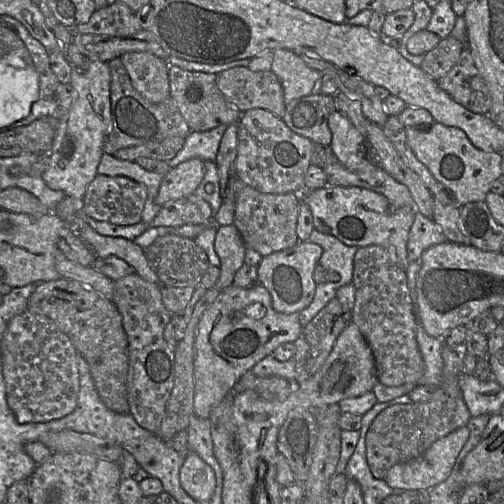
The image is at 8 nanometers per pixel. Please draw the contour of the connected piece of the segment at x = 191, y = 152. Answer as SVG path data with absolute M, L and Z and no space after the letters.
M222 124L208 131L190 132L182 149L167 164L170 168L174 168L191 158L199 158L204 162L215 162L221 139L227 127L227 125Z

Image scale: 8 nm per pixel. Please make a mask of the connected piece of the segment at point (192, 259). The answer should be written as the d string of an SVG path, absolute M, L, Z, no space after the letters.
M168 234L144 249L151 269L162 286L194 287L211 266L207 254L193 239Z

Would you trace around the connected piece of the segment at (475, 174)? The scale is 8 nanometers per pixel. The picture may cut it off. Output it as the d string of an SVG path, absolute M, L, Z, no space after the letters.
M434 122L424 130L422 126L406 127L407 142L417 159L433 177L448 188L459 205L485 201L490 186L501 176L502 156L499 152L486 152L476 148L466 133L456 127Z

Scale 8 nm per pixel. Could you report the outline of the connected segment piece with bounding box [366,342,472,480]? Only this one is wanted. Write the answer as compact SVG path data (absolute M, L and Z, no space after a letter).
M466 343L444 345L442 348L443 371L439 385L425 401L410 404L394 404L381 411L366 434L366 457L372 475L384 480L389 469L423 455L437 440L455 430L467 426L470 411L459 386L461 366L467 354Z

